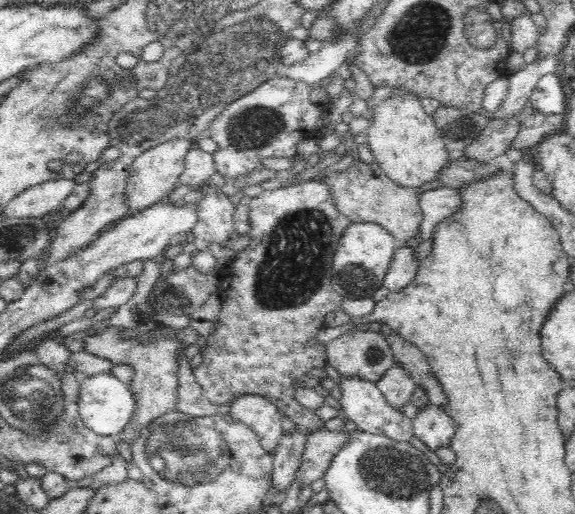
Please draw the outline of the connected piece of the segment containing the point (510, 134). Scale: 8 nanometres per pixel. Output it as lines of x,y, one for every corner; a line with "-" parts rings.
519,115
489,119
483,132
465,150
465,156
487,162
491,158
507,153
519,137
519,132
521,132

